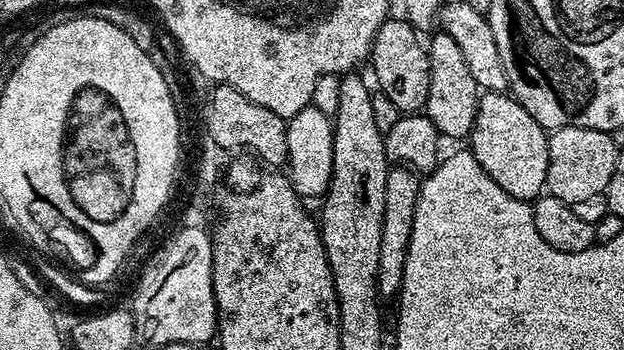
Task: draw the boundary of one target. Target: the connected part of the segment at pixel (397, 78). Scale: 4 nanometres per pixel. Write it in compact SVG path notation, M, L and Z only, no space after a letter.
M390 16L375 32L373 49L371 51L371 63L373 62L373 74L377 77L376 89L395 104L395 108L402 112L424 111L427 92L429 91L429 52L426 43L421 42L422 35L404 17Z

